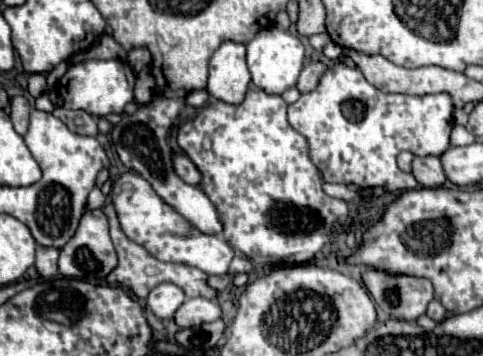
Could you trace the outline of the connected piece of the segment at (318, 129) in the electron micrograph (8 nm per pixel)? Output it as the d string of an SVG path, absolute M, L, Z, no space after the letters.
M335 64L329 68L315 90L301 94L297 102L289 104L287 120L289 124L307 138L309 158L321 170L323 179L328 183L345 183L375 188L381 186L389 192L417 188L411 184L405 172L397 168L397 154L409 150L417 156L441 156L449 148L449 134L453 128L453 100L447 92L425 94L425 96L405 96L405 94L387 94L371 86L357 68L347 68L345 64Z

